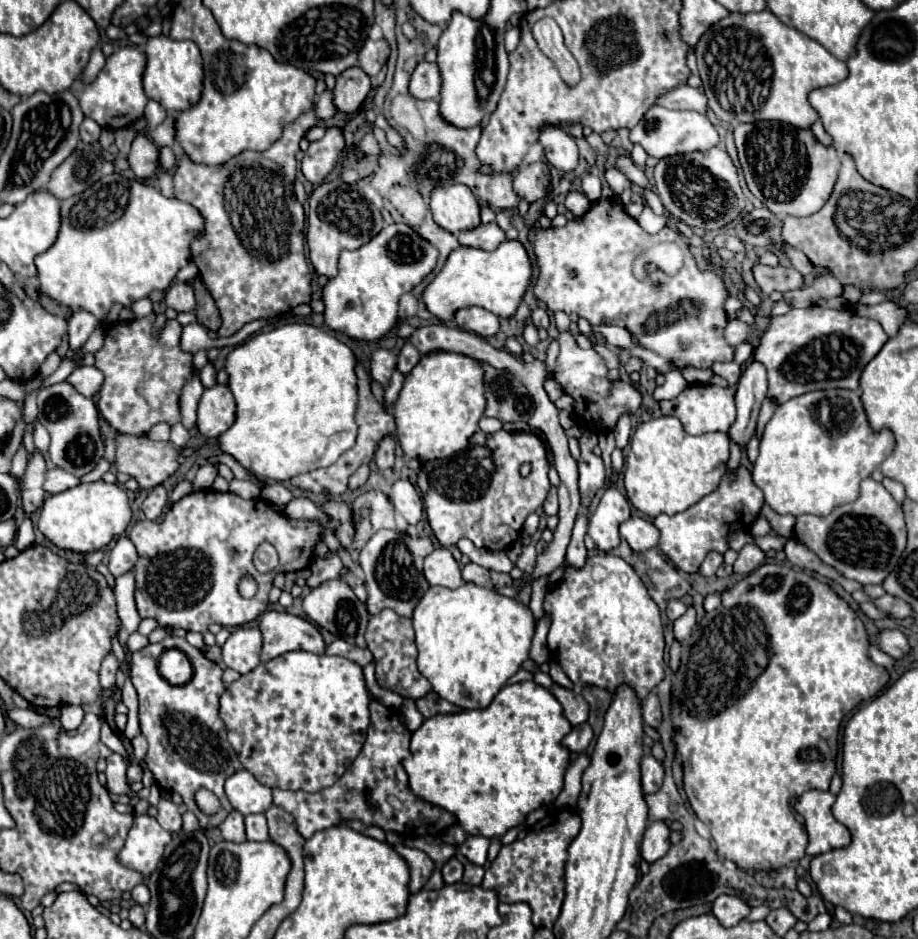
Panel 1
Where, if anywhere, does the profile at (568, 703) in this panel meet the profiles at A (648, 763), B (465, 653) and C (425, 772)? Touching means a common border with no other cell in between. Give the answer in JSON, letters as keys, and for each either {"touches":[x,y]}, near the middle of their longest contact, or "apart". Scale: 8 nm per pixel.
{"A":"apart","B":"apart","C":{"touches":[562,708]}}

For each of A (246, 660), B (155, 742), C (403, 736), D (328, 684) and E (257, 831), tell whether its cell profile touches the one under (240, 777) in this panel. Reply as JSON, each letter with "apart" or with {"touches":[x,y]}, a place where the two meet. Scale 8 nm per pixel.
{"A":"apart","B":{"touches":[223,788]},"C":{"touches":[272,796]},"D":{"touches":[257,779]},"E":{"touches":[254,813]}}

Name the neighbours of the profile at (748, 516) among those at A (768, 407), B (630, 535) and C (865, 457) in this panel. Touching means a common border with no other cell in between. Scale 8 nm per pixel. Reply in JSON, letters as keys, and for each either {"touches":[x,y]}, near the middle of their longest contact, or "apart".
{"A":"apart","B":{"touches":[658,531]},"C":{"touches":[758,487]}}

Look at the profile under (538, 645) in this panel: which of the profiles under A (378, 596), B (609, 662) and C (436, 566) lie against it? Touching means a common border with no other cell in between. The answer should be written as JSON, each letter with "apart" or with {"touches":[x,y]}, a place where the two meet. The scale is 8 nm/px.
{"A":"apart","B":{"touches":[547,635]},"C":"apart"}

